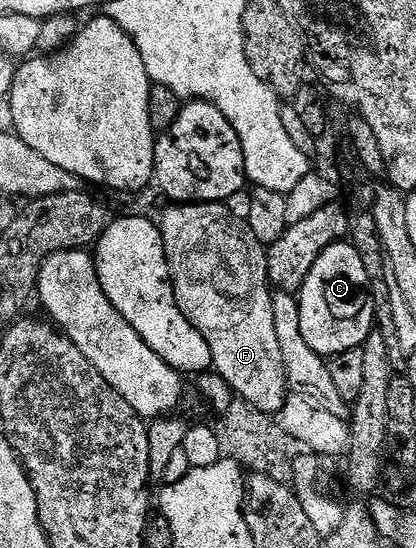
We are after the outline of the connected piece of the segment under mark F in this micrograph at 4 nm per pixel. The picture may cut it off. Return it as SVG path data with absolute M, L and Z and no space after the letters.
M179 203L169 205L169 208L165 211L165 216L159 219L159 226L161 236L165 241L165 255L169 258L169 269L173 276L173 290L177 293L177 304L181 307L181 312L189 318L189 322L201 332L201 336L209 343L216 374L221 375L242 400L257 406L259 410L265 411L269 416L276 416L285 408L285 400L290 398L291 395L291 386L286 375L284 355L281 352L279 337L276 336L275 317L273 316L274 292L271 290L269 281L269 257L266 244L261 243L259 237L255 237L255 233L249 228L248 222L235 217L235 213L225 203Z

